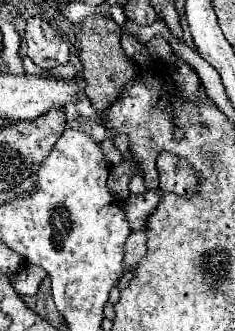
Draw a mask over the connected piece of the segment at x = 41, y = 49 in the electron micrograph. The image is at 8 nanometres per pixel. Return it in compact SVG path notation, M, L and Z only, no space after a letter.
M39 16L27 18L25 42L27 56L43 70L51 70L69 62L71 48L65 40L65 34L55 30L49 22Z

